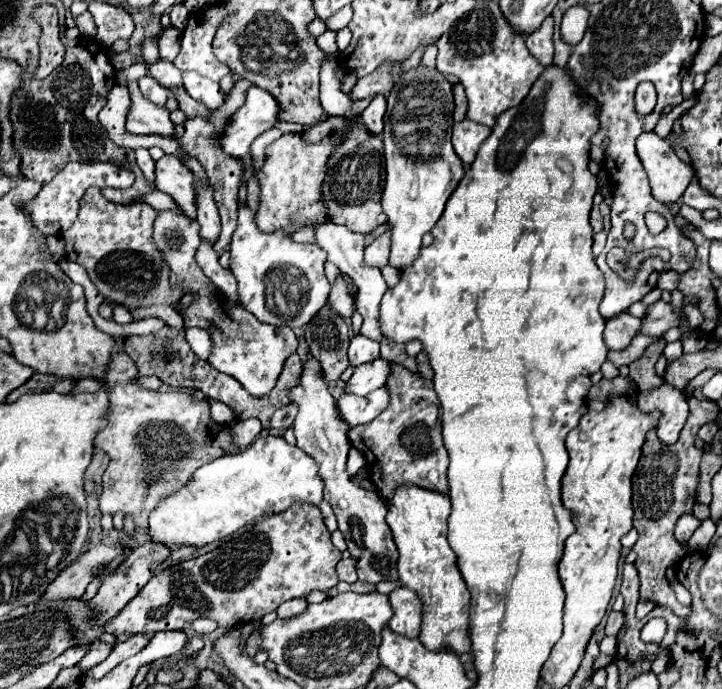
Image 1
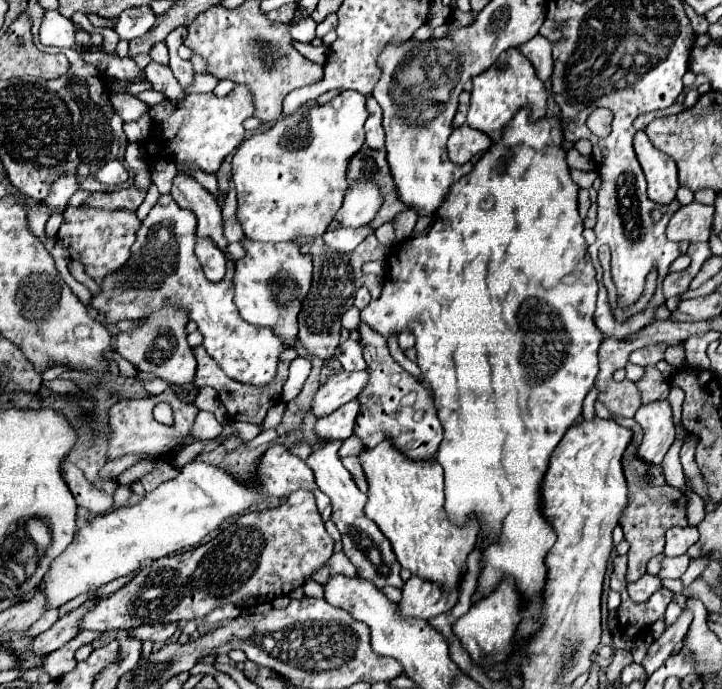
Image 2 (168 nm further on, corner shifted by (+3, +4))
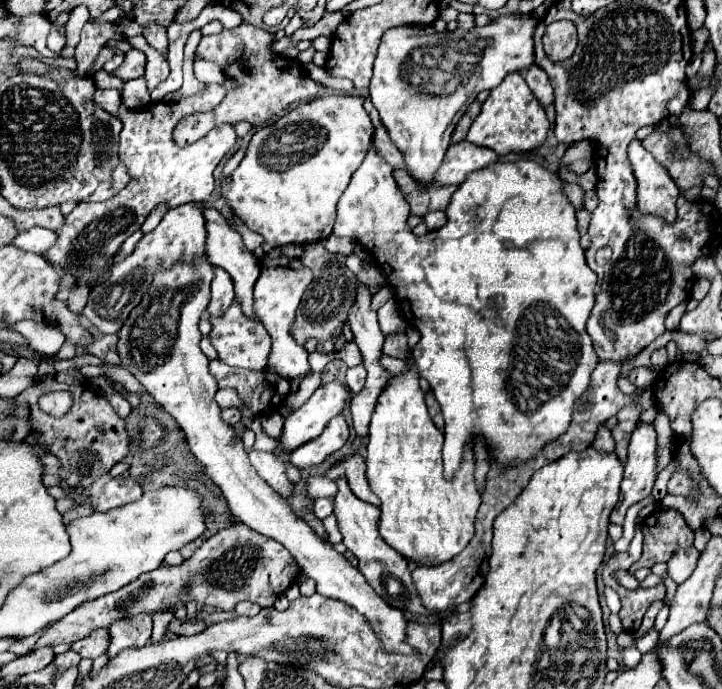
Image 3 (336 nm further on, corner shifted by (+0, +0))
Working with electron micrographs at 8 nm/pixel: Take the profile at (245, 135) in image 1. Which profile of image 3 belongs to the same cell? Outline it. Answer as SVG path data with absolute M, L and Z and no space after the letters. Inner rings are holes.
M210 84L202 95L186 97L176 103L148 103L142 111L132 111L122 107L118 119L124 123L120 133L120 159L126 163L132 181L120 191L120 195L102 203L78 203L60 231L56 231L58 241L46 251L46 259L52 265L60 265L76 277L78 285L94 287L102 281L108 257L112 257L120 245L142 227L148 213L158 203L168 203L168 207L178 207L184 203L204 203L214 191L214 169L222 157L234 147L238 135L232 125L218 125L206 137L198 139L194 145L176 145L172 133L184 115L204 113L214 109L225 97L227 90L218 84Z

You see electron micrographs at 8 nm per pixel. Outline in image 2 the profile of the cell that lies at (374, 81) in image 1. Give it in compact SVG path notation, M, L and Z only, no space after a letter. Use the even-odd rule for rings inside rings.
M343 91L325 105L313 105L309 109L299 107L293 115L279 119L271 129L255 133L239 145L233 155L233 181L237 187L237 219L247 239L277 243L293 241L303 235L319 237L327 231L347 189L349 161L365 143L365 119L365 97L359 97L357 91ZM261 167L265 167L265 181L259 177ZM267 177L283 177L283 181L269 181Z

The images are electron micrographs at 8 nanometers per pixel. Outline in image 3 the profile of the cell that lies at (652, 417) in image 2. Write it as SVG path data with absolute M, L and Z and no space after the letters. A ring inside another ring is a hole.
M638 423L628 445L628 463L620 485L620 501L612 511L612 523L622 525L630 505L650 495L658 477L658 433L652 423Z

